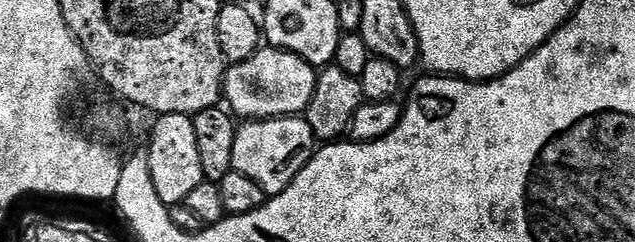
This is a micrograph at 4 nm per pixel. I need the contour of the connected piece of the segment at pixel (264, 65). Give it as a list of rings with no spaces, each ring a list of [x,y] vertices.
[[[261,48],[249,56],[249,60],[226,67],[223,80],[225,102],[228,102],[230,113],[243,120],[299,116],[306,111],[313,96],[316,77],[316,67],[310,66],[304,58],[288,50]]]

